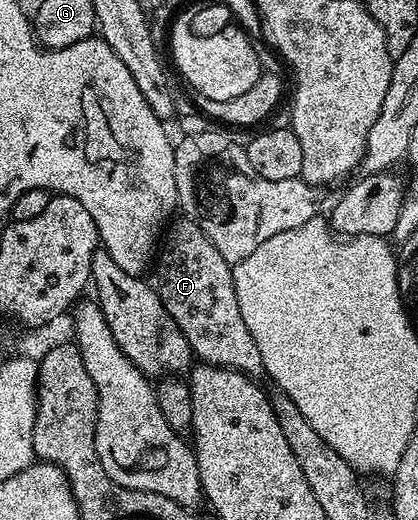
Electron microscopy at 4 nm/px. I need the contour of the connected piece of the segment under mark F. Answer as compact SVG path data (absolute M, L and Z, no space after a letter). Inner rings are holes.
M188 218L180 219L174 219L164 229L163 243L155 260L155 272L157 268L155 287L167 314L171 314L183 338L187 338L198 361L214 364L220 368L229 368L232 372L242 372L244 376L260 377L263 369L259 346L255 346L255 338L251 338L251 330L247 330L247 322L243 322L243 314L239 310L239 298L235 294L231 265L223 258L223 254L219 254L219 250L215 250L207 234L203 234L203 230L195 221Z

